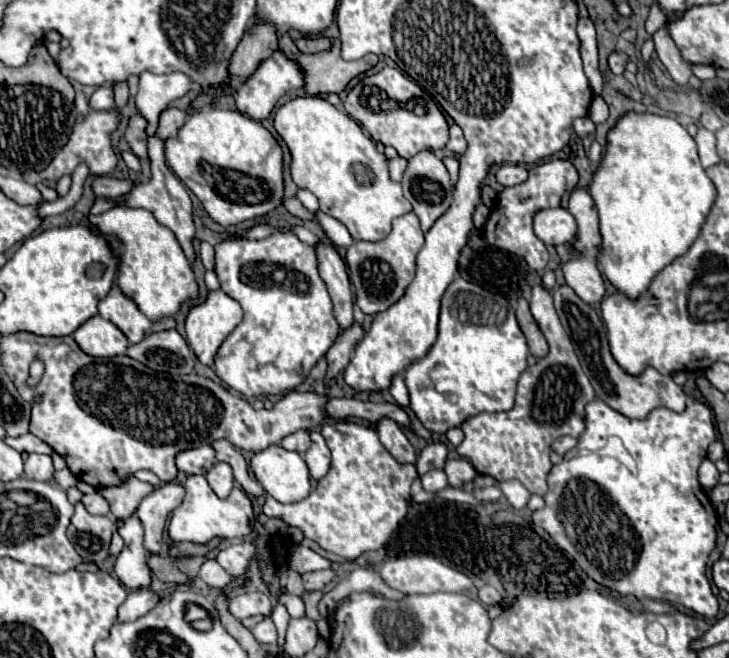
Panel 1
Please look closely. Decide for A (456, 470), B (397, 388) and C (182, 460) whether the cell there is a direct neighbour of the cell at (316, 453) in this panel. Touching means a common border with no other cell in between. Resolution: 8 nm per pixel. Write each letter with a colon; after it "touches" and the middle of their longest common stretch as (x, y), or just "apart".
A: apart
B: apart
C: apart

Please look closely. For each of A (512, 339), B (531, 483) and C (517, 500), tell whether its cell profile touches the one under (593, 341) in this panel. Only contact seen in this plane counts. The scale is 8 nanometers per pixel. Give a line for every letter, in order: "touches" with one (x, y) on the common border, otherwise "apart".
A: apart
B: touches (572, 346)
C: apart

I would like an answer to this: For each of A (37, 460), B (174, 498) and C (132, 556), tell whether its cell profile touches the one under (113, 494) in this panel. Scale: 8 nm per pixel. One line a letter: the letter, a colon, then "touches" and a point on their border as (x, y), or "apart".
A: apart
B: touches (143, 499)
C: touches (128, 516)

